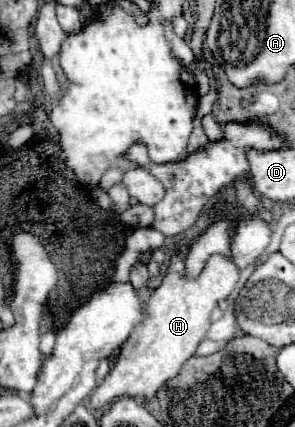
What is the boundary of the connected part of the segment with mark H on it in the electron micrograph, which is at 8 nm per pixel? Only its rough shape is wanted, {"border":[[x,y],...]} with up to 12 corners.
{"border":[[171,255],[147,319],[95,387],[91,407],[151,399],[209,331],[239,269],[211,255],[185,277]]}

